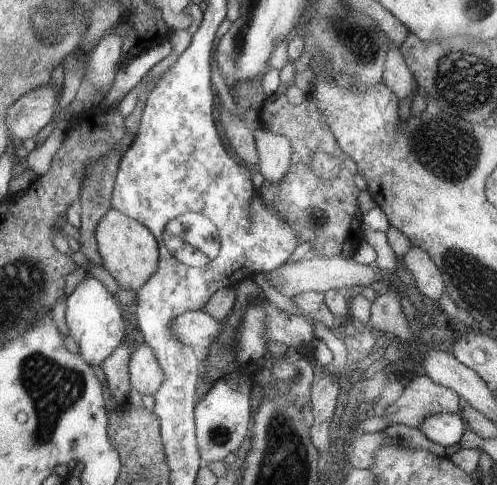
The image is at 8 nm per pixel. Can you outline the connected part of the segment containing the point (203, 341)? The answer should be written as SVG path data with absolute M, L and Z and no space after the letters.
M200 310L183 312L171 324L172 336L198 352L206 351L220 329L221 321Z

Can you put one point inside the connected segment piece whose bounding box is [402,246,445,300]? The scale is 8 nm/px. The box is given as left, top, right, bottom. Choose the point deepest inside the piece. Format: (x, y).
(429, 281)

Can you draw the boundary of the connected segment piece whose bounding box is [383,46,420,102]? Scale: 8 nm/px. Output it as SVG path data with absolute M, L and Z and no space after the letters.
M395 46L388 49L387 64L383 72L383 82L397 94L399 102L403 98L410 96L414 92L414 88L416 88L416 92L420 92L420 88L406 64L404 55Z

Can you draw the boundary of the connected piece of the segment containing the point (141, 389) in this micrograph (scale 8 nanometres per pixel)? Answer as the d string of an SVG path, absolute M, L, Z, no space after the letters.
M146 344L136 348L131 358L133 388L141 395L158 392L163 380L163 370L156 358L155 351Z

